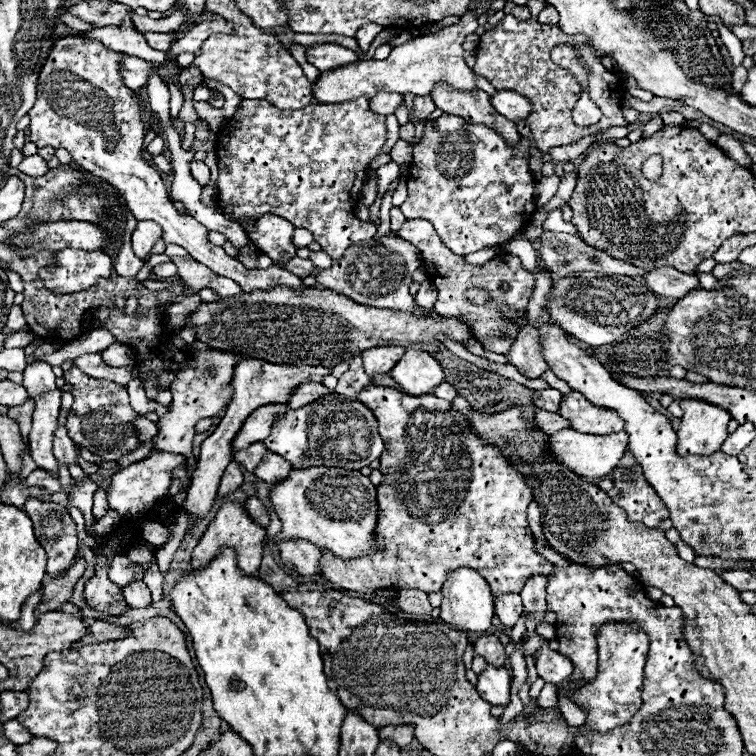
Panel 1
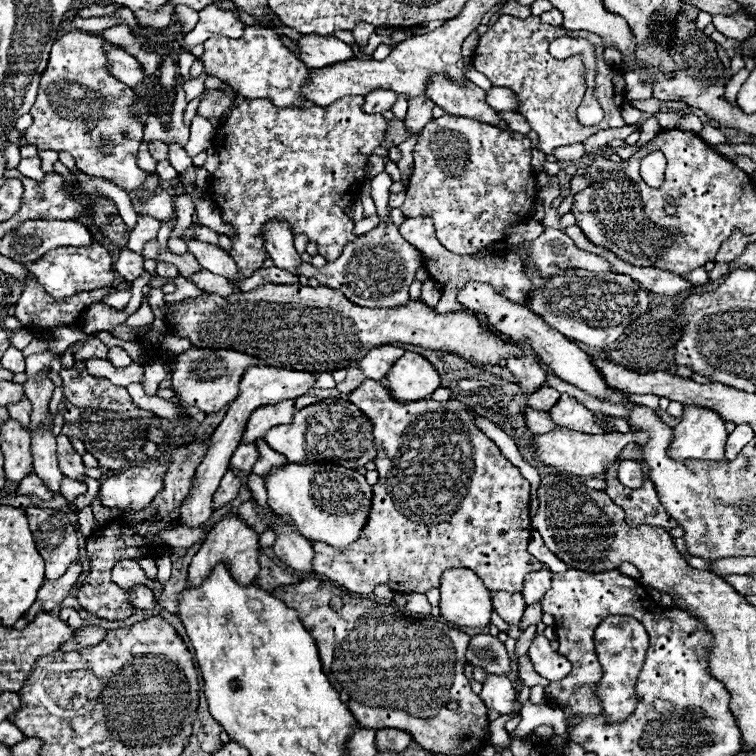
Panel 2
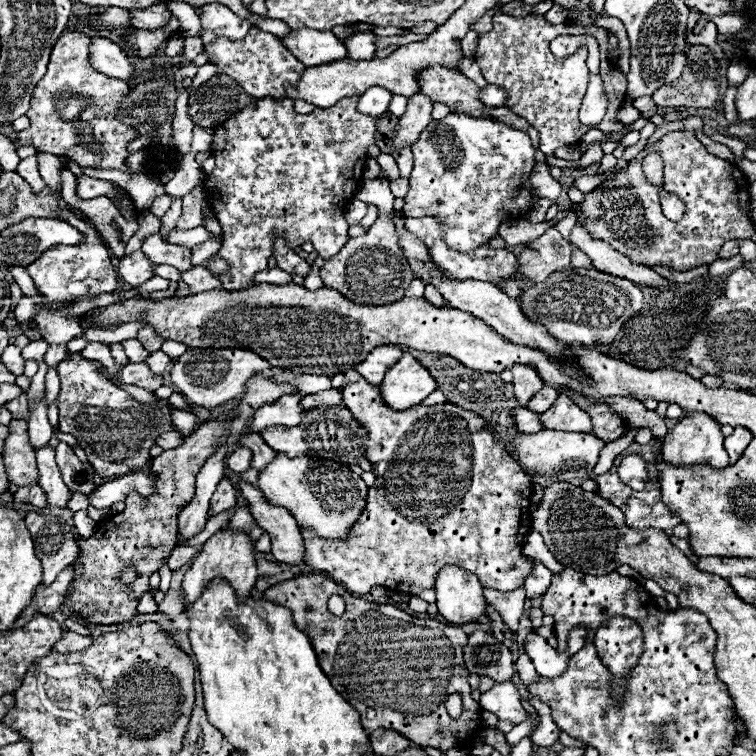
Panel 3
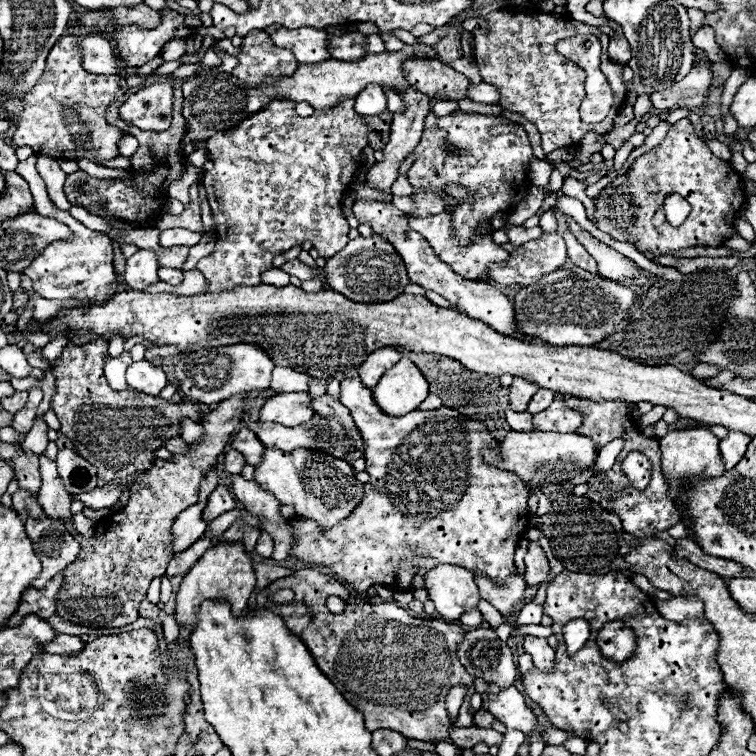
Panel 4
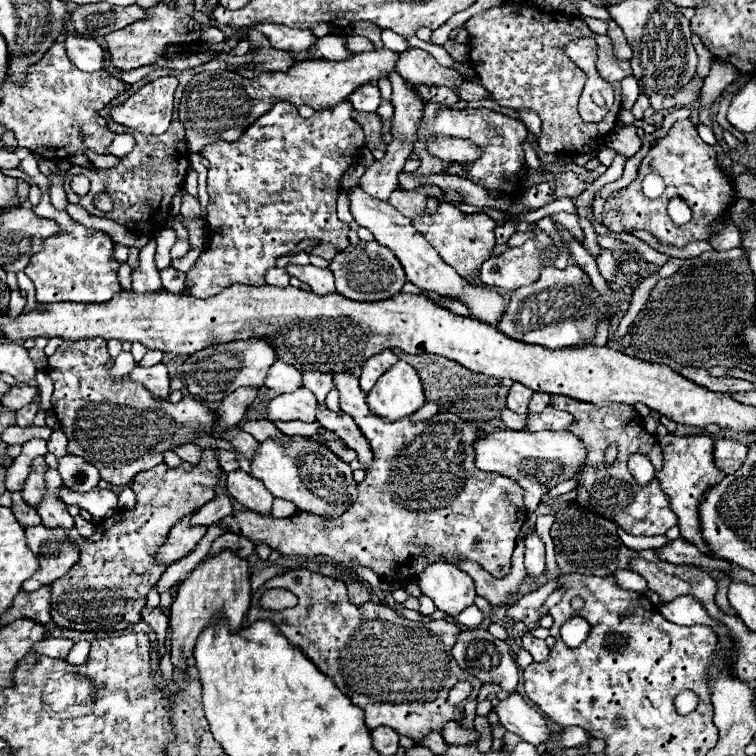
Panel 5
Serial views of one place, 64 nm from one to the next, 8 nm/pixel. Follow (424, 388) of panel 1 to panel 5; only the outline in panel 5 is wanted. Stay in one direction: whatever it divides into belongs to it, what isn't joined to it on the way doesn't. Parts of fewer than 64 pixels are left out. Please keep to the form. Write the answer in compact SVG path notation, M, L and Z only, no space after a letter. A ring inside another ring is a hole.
M404 360L394 364L366 394L366 404L374 416L390 422L414 414L424 404L424 392L416 370Z

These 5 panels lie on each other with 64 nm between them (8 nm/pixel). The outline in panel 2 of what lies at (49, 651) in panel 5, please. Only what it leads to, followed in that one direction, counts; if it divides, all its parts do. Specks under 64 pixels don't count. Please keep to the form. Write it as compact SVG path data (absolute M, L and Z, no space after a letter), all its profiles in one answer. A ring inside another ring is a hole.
M86 626L82 630L76 632L76 636L72 636L70 640L66 640L62 646L60 646L60 652L72 652L72 650L80 650L80 648L88 648L88 646L96 646L98 642L104 640L108 632L102 630L102 628L96 628L96 626Z

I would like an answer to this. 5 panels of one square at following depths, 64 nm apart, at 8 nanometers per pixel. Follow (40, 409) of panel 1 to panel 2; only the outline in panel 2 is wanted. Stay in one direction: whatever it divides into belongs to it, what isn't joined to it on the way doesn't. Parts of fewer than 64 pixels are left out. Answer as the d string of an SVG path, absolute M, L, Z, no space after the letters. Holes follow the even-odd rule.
M52 432L32 434L32 454L34 454L34 470L40 474L42 482L54 496L60 496L62 472L56 460L56 438Z

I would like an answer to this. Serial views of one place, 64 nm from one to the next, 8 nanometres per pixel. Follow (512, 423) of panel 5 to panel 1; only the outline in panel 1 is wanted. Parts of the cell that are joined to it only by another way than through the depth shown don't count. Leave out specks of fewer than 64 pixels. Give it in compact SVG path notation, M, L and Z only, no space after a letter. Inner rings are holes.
M534 410L534 424L544 432L544 434L552 434L558 432L562 428L568 428L568 422L560 416L556 416L554 412L546 412L546 410Z

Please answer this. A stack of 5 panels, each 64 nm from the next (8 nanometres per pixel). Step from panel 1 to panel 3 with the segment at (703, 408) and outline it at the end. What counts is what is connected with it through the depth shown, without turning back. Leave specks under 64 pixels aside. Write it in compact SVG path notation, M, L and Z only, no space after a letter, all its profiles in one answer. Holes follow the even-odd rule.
M688 414L680 424L676 424L664 436L662 444L662 460L674 466L690 466L690 464L708 464L714 470L722 470L728 466L728 454L724 452L724 436L720 432L720 424L704 414Z

